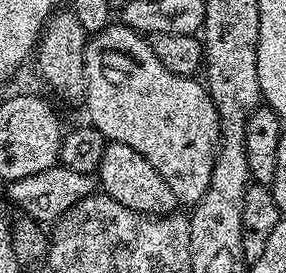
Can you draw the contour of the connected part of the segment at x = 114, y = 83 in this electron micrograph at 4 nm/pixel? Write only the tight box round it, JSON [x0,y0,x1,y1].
[84,23,220,206]

